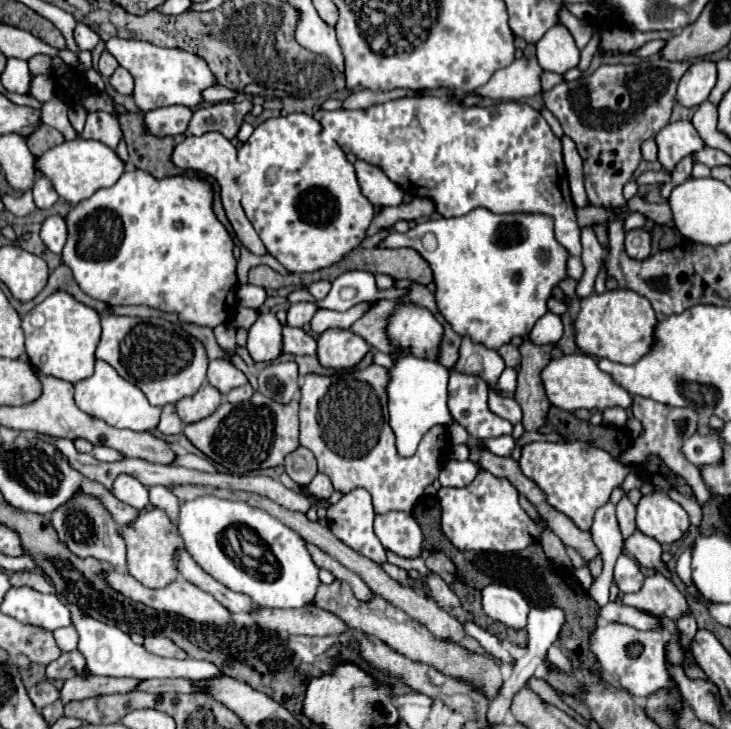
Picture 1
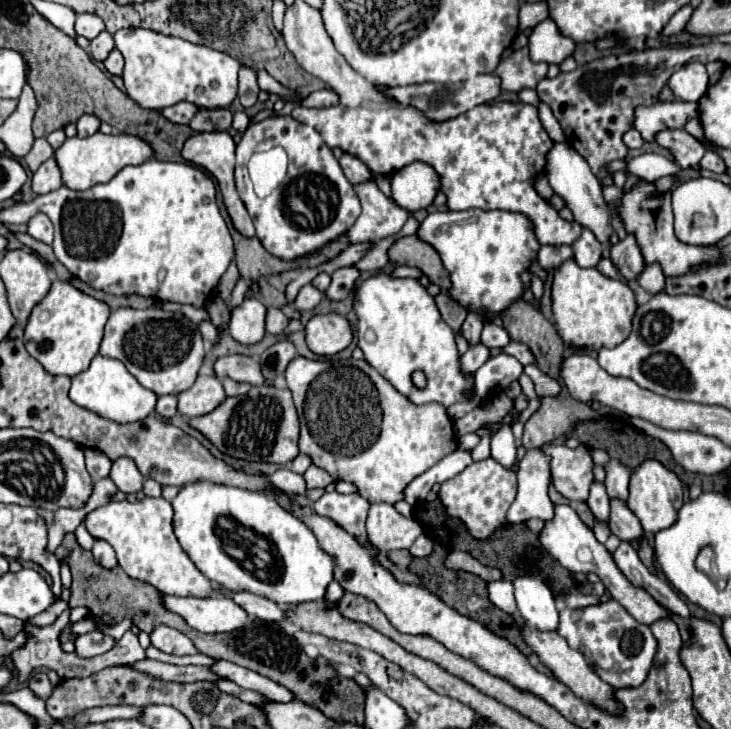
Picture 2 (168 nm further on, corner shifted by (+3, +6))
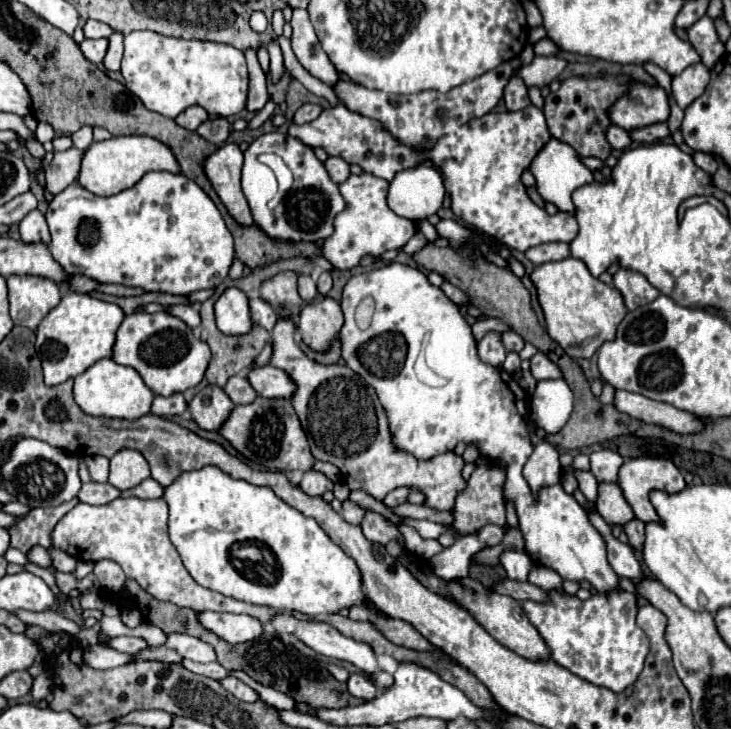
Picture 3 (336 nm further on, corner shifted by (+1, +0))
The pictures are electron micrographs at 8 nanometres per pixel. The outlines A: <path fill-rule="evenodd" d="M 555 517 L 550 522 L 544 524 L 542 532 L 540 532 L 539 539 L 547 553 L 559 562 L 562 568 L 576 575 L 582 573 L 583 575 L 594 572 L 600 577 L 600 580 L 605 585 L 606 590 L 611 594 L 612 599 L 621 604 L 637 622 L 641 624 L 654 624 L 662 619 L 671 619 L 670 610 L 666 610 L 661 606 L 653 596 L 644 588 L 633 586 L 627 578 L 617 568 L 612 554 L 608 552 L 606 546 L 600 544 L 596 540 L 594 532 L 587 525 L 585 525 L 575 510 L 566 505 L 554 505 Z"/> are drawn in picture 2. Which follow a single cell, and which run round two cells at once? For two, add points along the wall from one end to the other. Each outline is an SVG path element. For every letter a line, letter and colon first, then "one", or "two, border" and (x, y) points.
A: one

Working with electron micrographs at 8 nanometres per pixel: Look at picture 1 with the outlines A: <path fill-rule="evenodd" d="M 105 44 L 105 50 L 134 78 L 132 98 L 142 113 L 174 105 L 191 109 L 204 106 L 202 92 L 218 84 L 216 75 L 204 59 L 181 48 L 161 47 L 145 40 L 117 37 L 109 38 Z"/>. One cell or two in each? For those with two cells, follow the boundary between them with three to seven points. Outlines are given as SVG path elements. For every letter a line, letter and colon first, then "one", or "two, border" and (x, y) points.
A: one

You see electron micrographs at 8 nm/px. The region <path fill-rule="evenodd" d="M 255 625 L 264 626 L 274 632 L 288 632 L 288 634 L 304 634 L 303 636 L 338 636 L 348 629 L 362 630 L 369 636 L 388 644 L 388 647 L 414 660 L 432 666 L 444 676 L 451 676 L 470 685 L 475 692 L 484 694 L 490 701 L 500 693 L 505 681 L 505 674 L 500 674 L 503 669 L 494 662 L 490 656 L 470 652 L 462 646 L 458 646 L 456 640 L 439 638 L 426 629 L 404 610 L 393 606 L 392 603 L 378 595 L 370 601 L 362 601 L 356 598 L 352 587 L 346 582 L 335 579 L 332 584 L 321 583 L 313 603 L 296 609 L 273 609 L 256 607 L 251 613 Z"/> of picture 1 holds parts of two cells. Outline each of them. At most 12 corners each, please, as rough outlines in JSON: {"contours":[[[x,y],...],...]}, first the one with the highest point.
{"contours":[[[321,583],[313,603],[349,629],[465,682],[490,701],[505,674],[375,595]],[[314,603],[256,607],[255,625],[278,633],[338,636],[349,626]]]}

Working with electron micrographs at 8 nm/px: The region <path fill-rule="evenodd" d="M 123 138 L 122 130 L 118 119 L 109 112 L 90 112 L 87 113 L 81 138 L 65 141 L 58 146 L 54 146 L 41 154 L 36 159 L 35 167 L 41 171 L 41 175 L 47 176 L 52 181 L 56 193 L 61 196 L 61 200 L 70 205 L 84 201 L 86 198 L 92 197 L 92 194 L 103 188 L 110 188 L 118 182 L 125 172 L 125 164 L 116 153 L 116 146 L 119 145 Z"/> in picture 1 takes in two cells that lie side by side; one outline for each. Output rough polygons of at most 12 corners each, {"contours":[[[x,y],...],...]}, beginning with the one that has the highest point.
{"contours":[[[87,113],[81,138],[116,149],[123,134],[116,116]],[[65,141],[35,167],[70,205],[114,186],[125,172],[116,149]]]}

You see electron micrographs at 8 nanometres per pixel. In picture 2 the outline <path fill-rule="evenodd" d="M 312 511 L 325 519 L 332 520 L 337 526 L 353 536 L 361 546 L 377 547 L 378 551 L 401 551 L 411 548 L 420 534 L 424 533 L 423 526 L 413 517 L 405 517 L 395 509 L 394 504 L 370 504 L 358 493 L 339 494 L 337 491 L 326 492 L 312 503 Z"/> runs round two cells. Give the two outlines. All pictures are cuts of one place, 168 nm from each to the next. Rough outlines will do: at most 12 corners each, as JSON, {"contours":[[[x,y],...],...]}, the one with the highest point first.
{"contours":[[[326,492],[312,503],[361,546],[370,502],[358,493]],[[370,504],[366,529],[378,551],[411,548],[423,526],[394,504]]]}

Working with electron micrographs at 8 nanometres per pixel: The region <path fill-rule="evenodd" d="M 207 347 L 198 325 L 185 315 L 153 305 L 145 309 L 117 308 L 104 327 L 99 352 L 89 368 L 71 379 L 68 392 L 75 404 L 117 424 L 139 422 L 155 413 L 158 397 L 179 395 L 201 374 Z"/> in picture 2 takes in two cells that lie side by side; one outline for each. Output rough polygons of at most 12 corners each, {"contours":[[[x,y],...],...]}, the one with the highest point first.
{"contours":[[[153,305],[113,310],[98,353],[161,397],[193,386],[197,324]],[[98,353],[70,379],[72,402],[132,424],[157,395],[119,360]]]}

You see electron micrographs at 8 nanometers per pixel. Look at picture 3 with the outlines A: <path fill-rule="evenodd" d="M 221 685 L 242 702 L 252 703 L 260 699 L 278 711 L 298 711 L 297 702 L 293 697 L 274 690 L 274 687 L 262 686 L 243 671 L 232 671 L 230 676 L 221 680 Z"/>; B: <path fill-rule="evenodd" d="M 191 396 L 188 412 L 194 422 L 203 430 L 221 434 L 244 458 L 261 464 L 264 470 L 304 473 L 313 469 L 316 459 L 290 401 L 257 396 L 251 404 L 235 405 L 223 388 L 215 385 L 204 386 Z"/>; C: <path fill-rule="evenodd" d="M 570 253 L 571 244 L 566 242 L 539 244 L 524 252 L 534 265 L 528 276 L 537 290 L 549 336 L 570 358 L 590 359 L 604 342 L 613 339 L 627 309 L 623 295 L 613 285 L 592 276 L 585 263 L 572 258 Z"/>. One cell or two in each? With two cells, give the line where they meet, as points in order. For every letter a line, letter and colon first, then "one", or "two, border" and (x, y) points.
A: two, border (231, 675), (238, 677), (248, 684), (260, 698)
B: two, border (236, 405), (226, 418), (218, 431)
C: two, border (569, 255), (551, 261), (534, 266)

